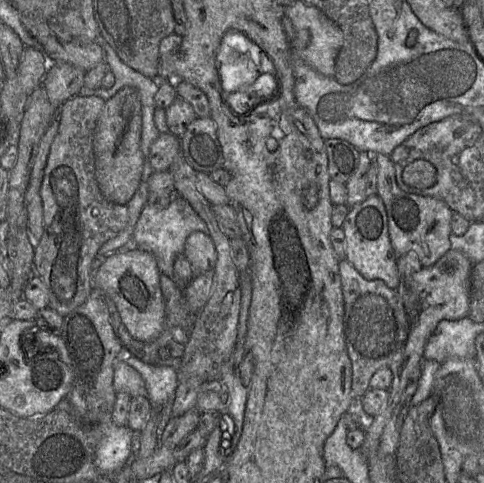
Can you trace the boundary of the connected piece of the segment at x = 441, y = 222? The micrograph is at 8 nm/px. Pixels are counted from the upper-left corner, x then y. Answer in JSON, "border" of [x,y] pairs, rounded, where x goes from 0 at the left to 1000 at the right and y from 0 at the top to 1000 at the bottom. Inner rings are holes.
{"border":[[[775,319],[779,342],[779,402],[791,416],[800,449],[804,491],[820,534],[857,522],[874,555],[895,551],[932,513],[930,487],[936,437],[913,414],[833,395],[820,375],[806,325]]]}

